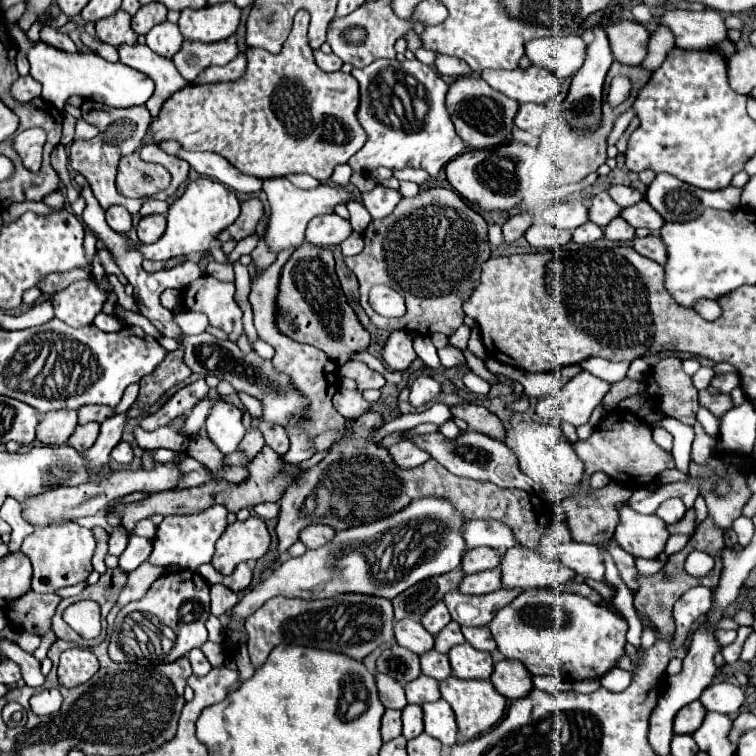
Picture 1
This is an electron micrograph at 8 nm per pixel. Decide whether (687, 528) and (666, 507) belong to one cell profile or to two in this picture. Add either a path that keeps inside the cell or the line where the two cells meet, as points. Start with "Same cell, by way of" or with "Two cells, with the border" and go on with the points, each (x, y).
Two cells, with the border (666, 525), (672, 525), (673, 523), (677, 523), (677, 521), (680, 521), (683, 518), (683, 515), (685, 515), (686, 510)

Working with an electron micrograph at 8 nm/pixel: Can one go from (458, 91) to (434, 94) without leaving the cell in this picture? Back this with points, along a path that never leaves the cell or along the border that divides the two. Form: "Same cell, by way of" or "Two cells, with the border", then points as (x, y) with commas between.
Two cells, with the border (449, 82), (445, 105), (455, 126), (455, 131), (464, 141), (466, 149)

